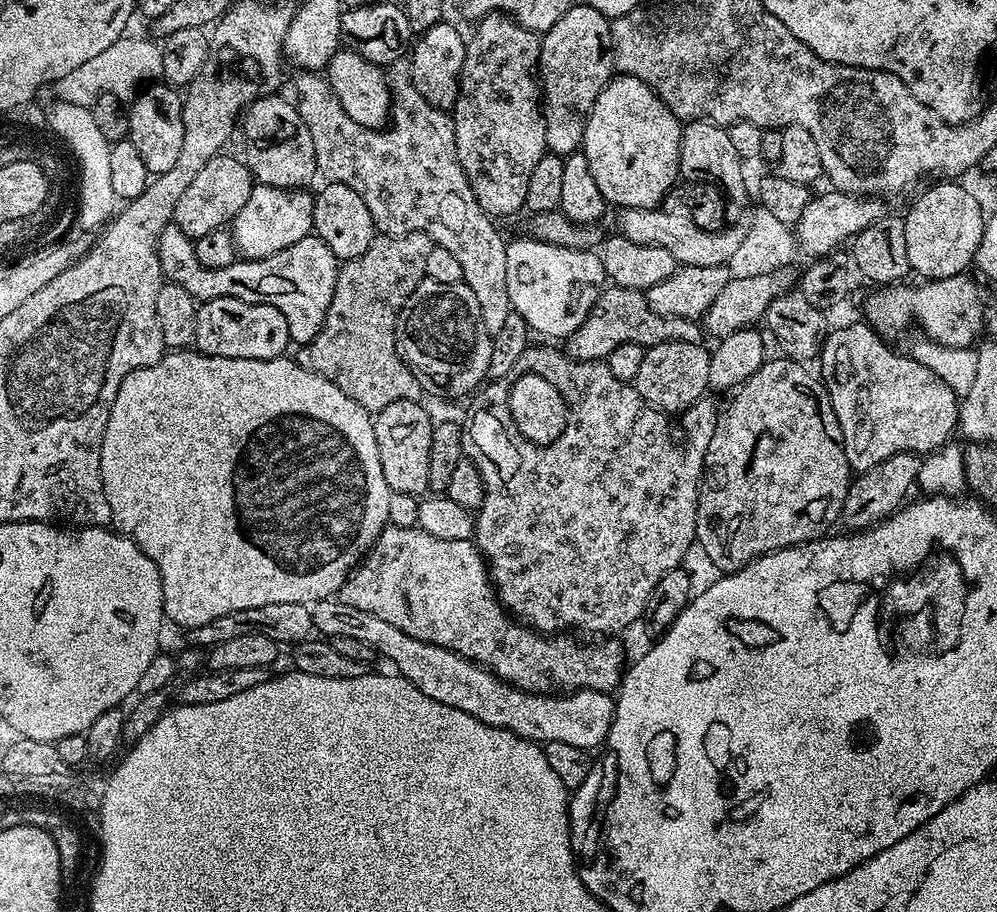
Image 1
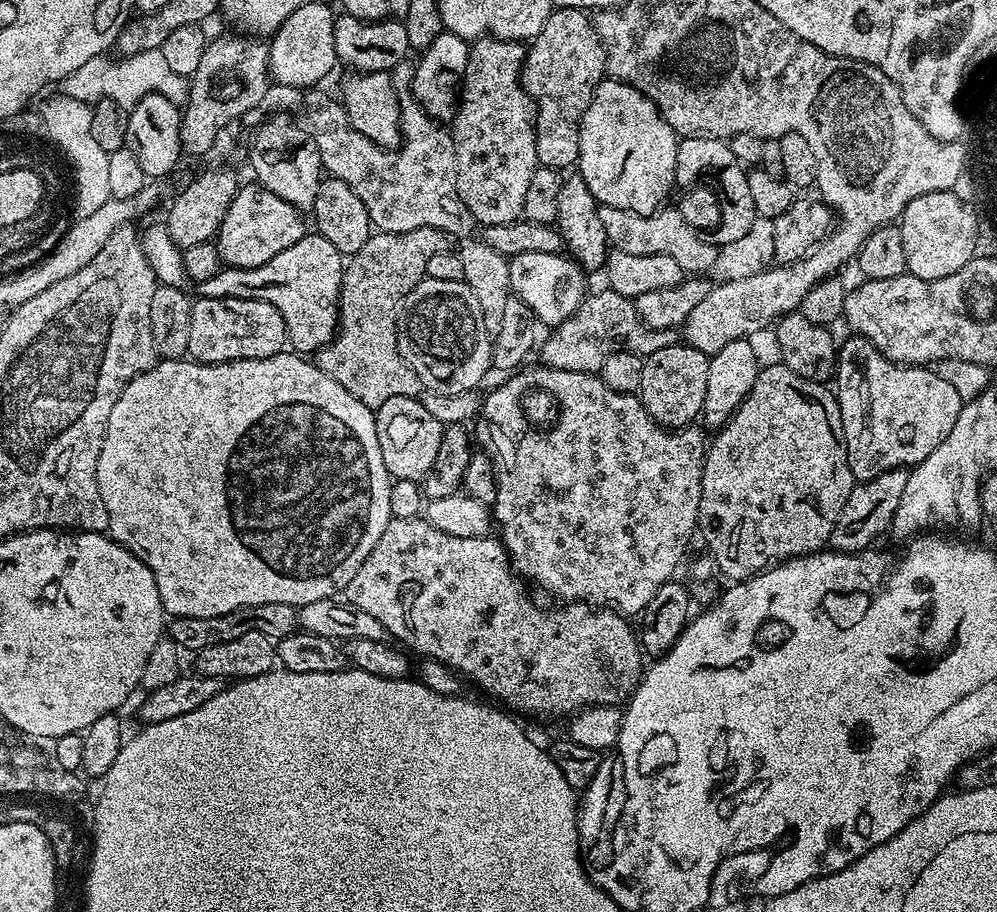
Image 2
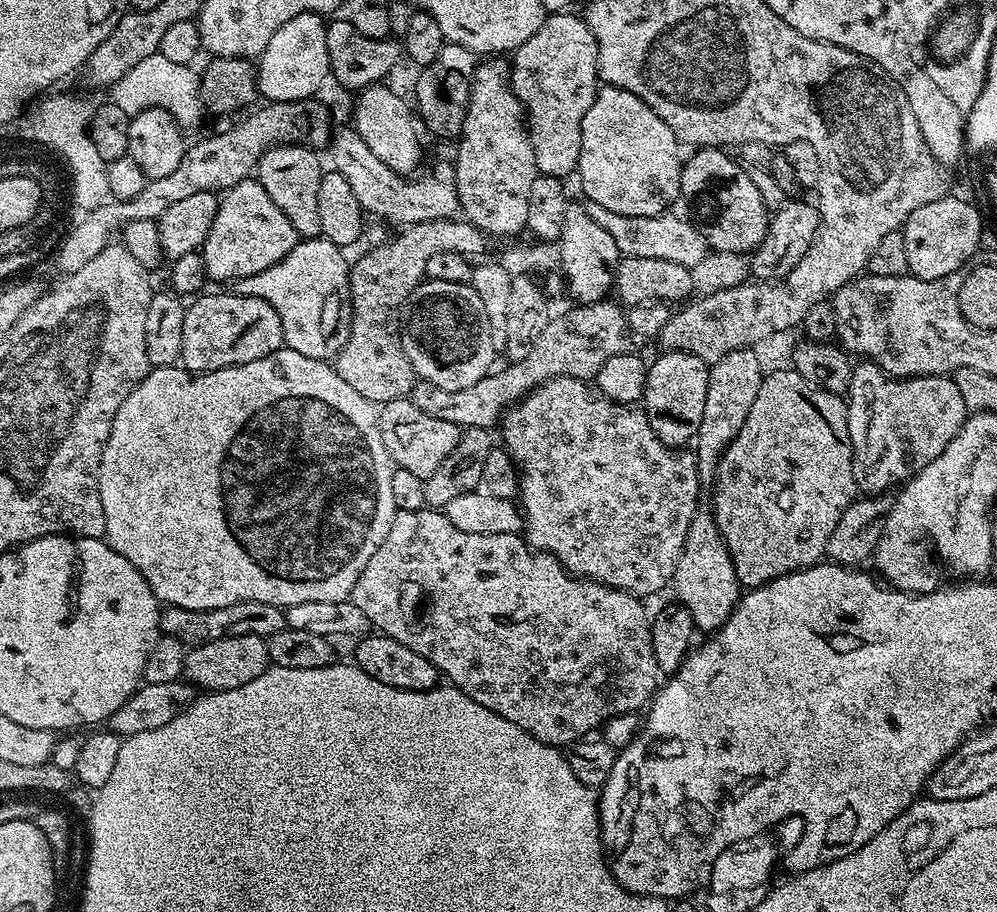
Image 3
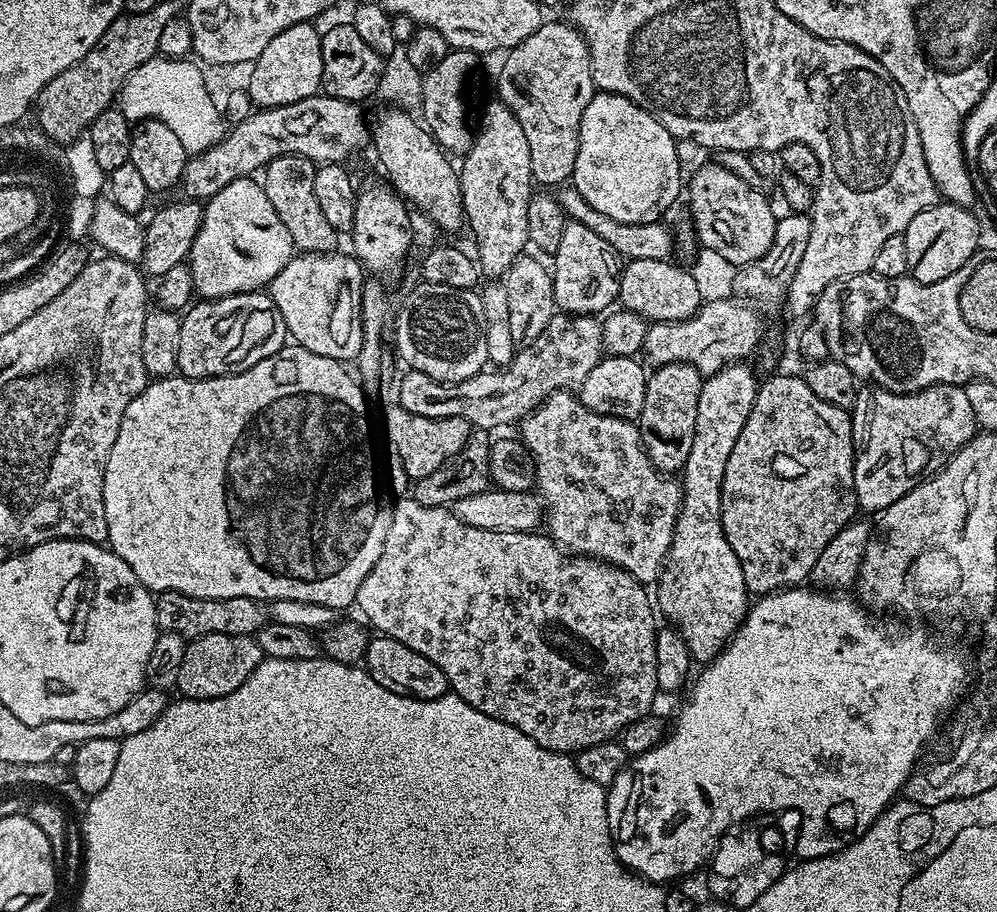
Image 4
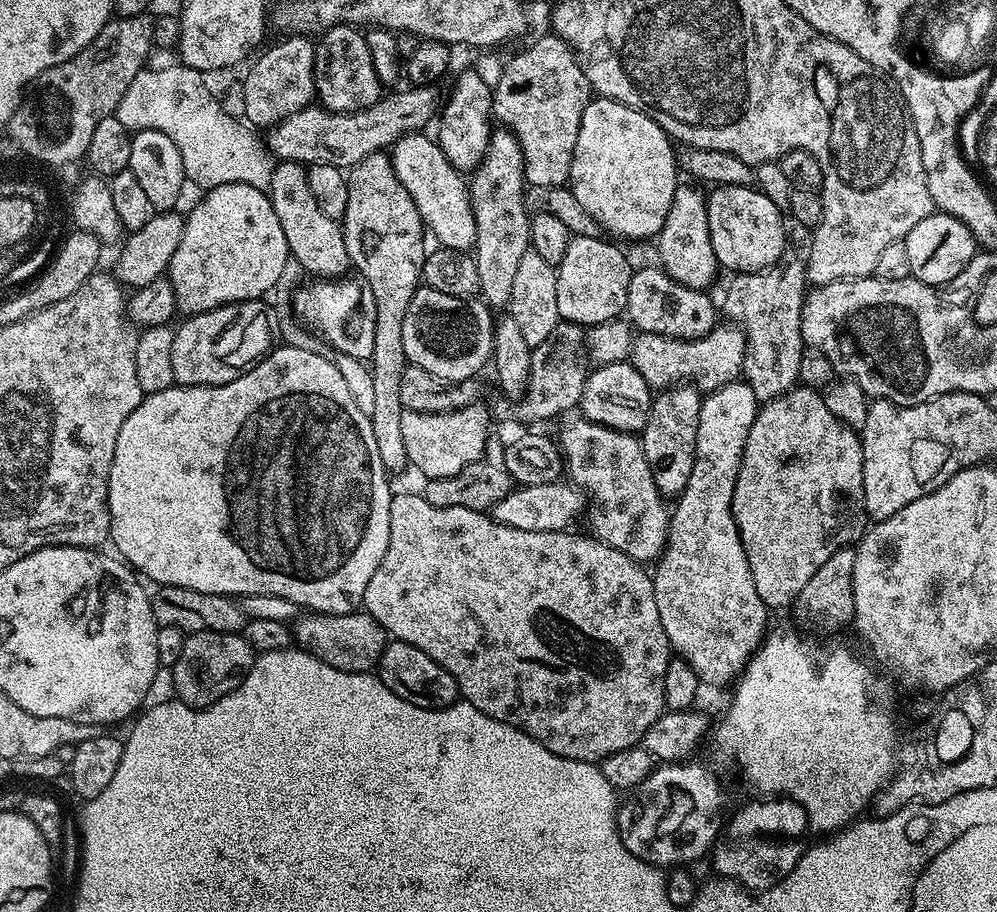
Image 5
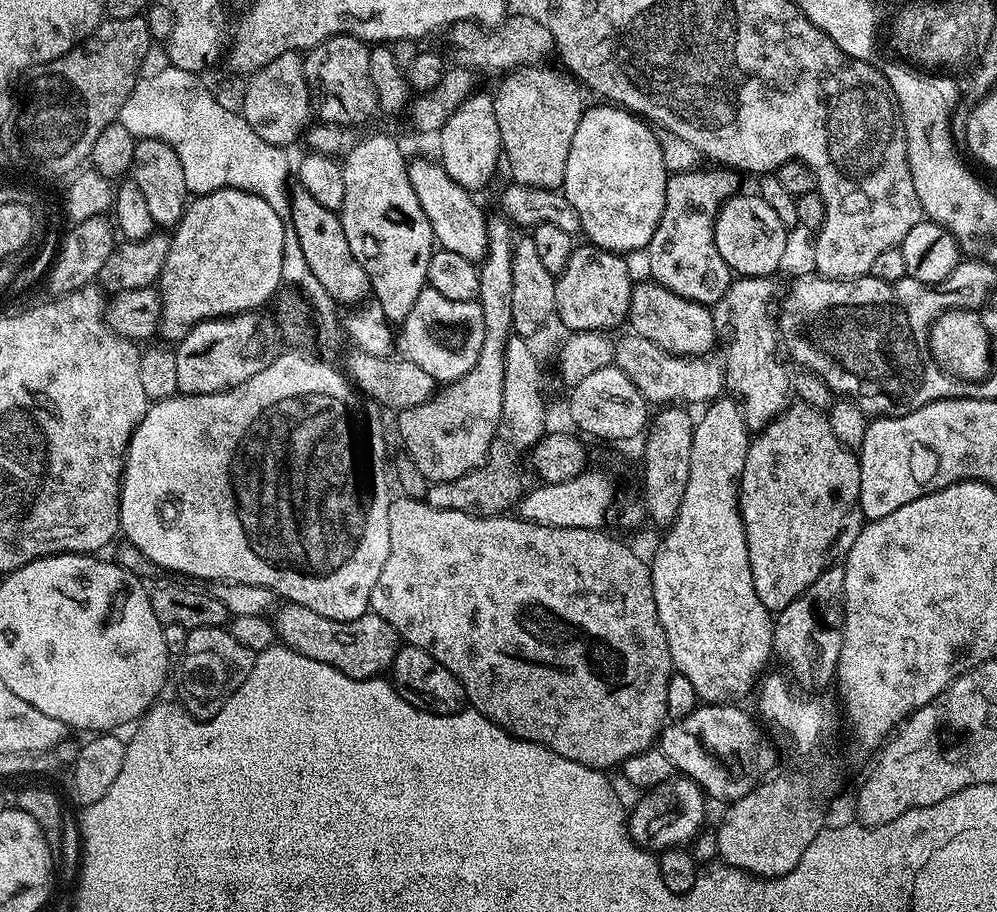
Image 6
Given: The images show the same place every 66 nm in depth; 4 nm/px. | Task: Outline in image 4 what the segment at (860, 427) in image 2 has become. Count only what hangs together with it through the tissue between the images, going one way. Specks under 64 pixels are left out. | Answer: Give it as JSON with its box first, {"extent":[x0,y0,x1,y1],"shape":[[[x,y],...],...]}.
{"extent":[854,384,978,514],"shape":[[[935,384],[917,392],[887,392],[873,387],[868,396],[868,437],[859,445],[854,462],[854,490],[856,502],[873,514],[885,512],[898,498],[910,494],[924,480],[939,472],[948,459],[961,446],[971,440],[978,431],[976,415],[970,410],[970,398],[966,398],[959,384]]]}

